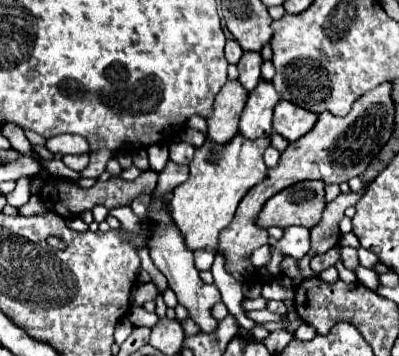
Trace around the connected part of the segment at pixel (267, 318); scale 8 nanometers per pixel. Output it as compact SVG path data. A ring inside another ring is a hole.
M253 310L253 312L247 312L247 316L259 324L267 324L267 322L281 322L281 318L269 310Z

